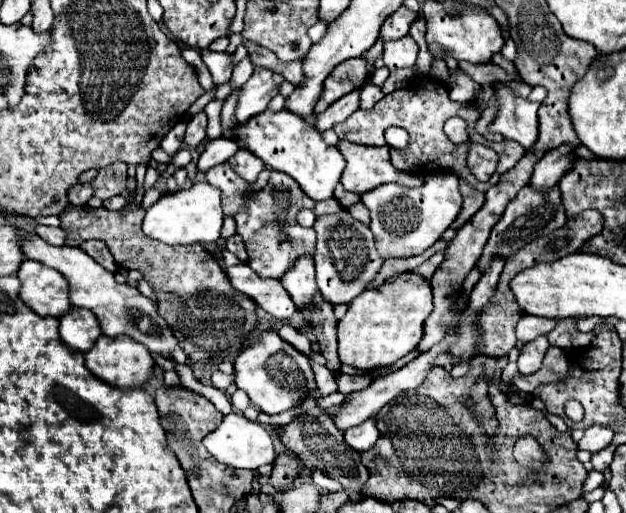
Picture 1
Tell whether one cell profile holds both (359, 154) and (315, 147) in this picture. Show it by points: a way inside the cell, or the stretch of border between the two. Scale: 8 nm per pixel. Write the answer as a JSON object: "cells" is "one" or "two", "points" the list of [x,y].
{"cells":"two","points":[[337,146],[337,149],[341,152],[341,155],[343,155],[343,157],[346,159],[346,167],[345,170],[342,172],[339,185]]}

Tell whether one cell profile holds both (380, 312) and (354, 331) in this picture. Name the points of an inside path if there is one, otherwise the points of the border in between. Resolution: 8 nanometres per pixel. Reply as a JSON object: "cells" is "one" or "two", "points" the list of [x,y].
{"cells":"one","points":[[367,324]]}

